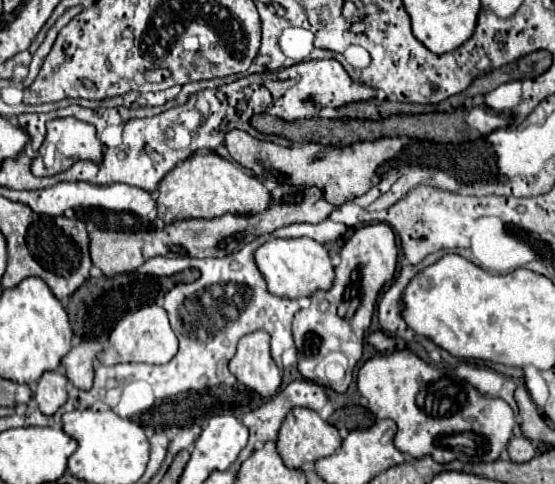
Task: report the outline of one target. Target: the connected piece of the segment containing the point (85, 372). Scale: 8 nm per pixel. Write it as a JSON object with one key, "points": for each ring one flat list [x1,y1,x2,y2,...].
{"points":[[87,340,71,348,63,358,63,368,67,378,81,390,89,390,93,386,93,360,103,350,99,342]]}

